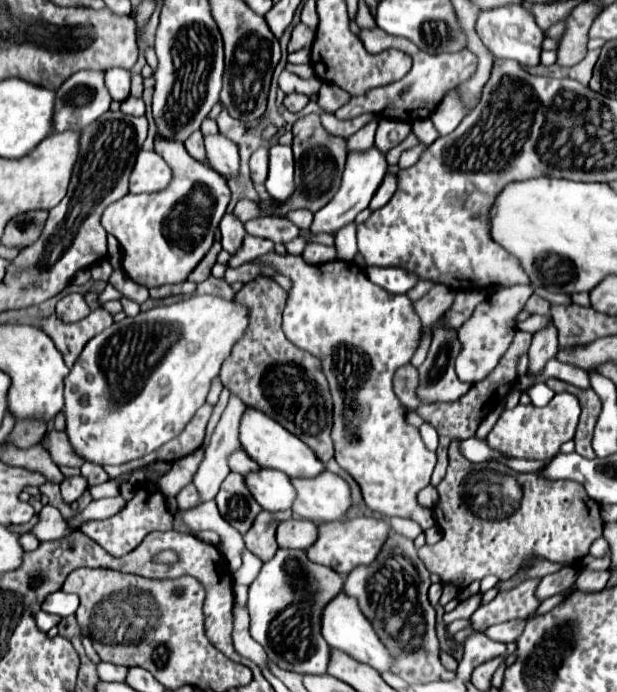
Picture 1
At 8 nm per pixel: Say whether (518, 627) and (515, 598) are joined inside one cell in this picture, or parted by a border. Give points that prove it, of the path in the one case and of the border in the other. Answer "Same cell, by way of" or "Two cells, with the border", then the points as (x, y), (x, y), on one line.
Two cells, with the border (485, 632), (486, 629), (488, 629), (488, 627), (491, 627), (492, 625), (505, 623), (506, 621), (514, 619), (525, 620)

